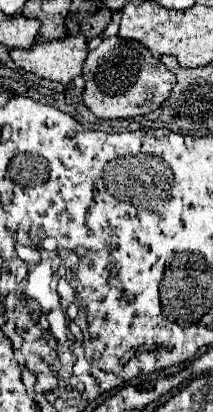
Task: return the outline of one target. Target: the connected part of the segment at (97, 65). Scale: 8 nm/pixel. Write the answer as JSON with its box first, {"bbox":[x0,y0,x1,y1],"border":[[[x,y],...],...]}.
{"bbox":[82,36,174,120],"border":[[[120,36],[104,38],[96,50],[88,52],[82,78],[86,82],[84,104],[96,118],[104,120],[150,114],[160,108],[174,86],[174,74],[158,58],[146,52],[142,44],[122,40]]]}

